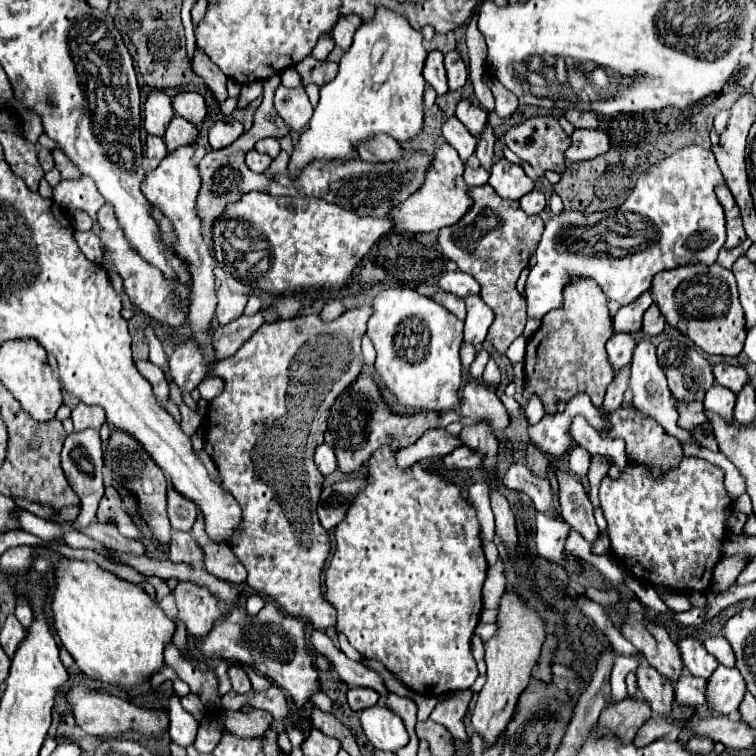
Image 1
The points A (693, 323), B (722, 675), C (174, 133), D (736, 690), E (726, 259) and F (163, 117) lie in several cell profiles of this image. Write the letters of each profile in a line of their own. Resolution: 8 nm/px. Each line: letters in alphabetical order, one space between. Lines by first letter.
A
B D
C
E
F

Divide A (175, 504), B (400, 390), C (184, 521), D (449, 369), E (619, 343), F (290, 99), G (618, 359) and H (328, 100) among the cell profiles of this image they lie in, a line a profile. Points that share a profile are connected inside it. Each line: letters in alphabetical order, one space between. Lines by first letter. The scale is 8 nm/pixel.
A C
B D
E G
F
H

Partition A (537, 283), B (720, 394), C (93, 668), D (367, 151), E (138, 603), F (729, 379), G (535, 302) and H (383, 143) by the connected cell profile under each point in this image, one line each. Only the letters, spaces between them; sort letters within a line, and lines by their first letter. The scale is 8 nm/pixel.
A G
B
C E
D H
F

